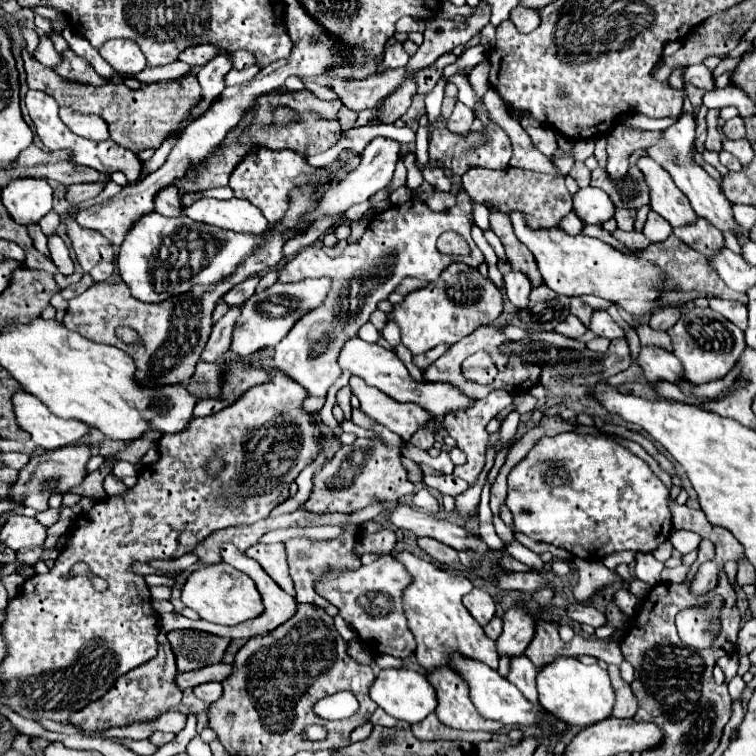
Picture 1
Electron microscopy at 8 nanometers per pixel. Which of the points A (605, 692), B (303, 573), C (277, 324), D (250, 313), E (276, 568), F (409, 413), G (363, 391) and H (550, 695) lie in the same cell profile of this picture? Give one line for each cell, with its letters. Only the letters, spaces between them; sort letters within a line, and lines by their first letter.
A H
B
C D
E
F G

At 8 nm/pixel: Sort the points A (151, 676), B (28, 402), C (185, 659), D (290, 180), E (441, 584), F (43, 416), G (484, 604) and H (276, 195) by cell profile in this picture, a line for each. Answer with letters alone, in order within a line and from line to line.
A
B F
C
D H
E
G

